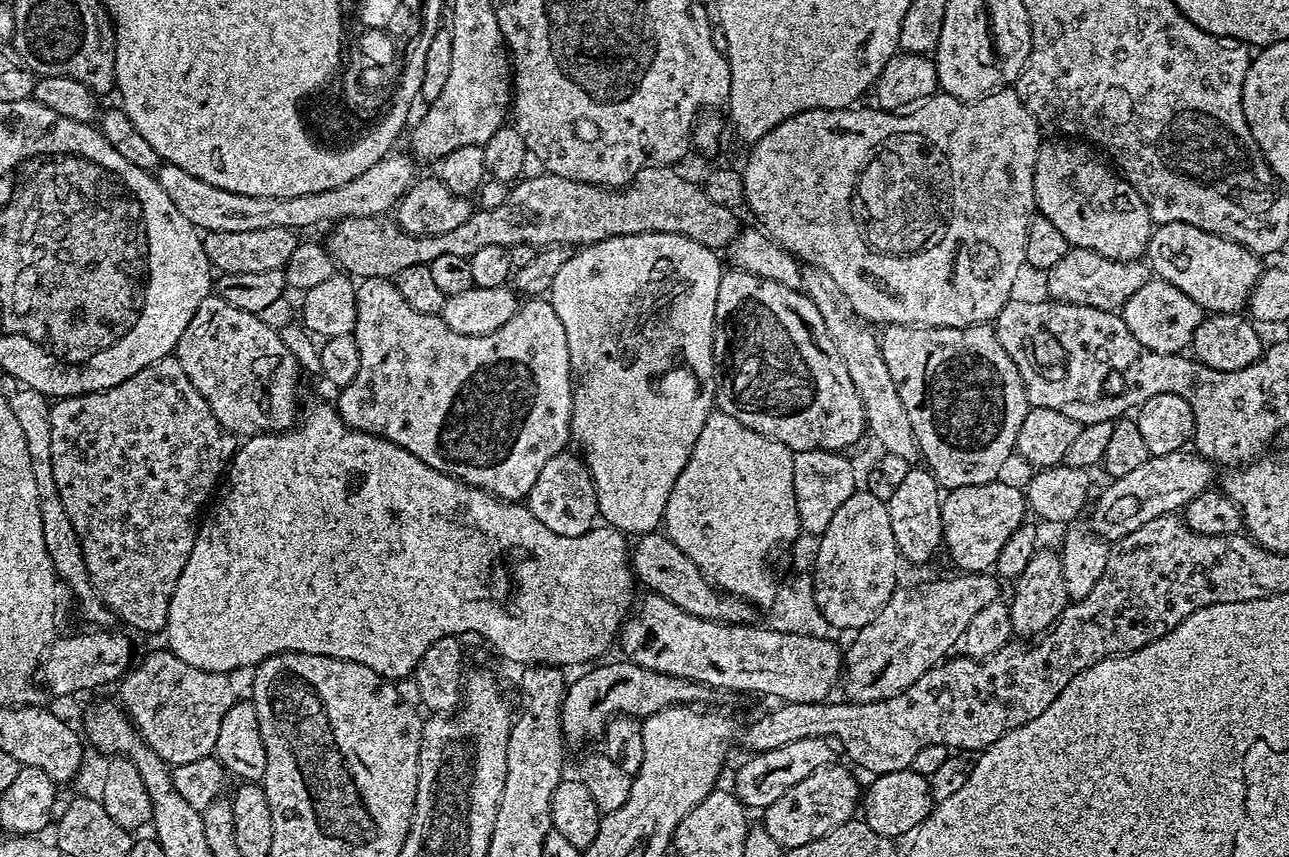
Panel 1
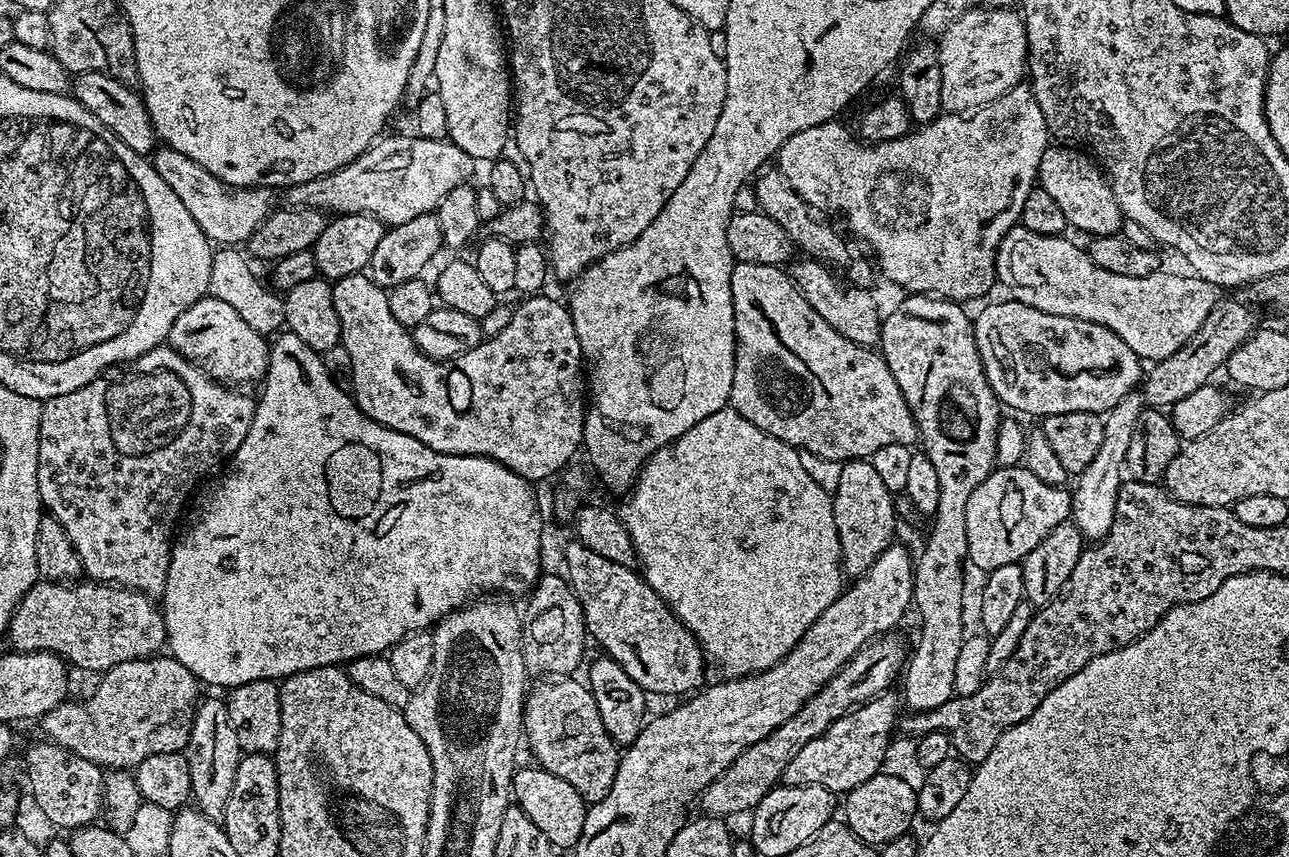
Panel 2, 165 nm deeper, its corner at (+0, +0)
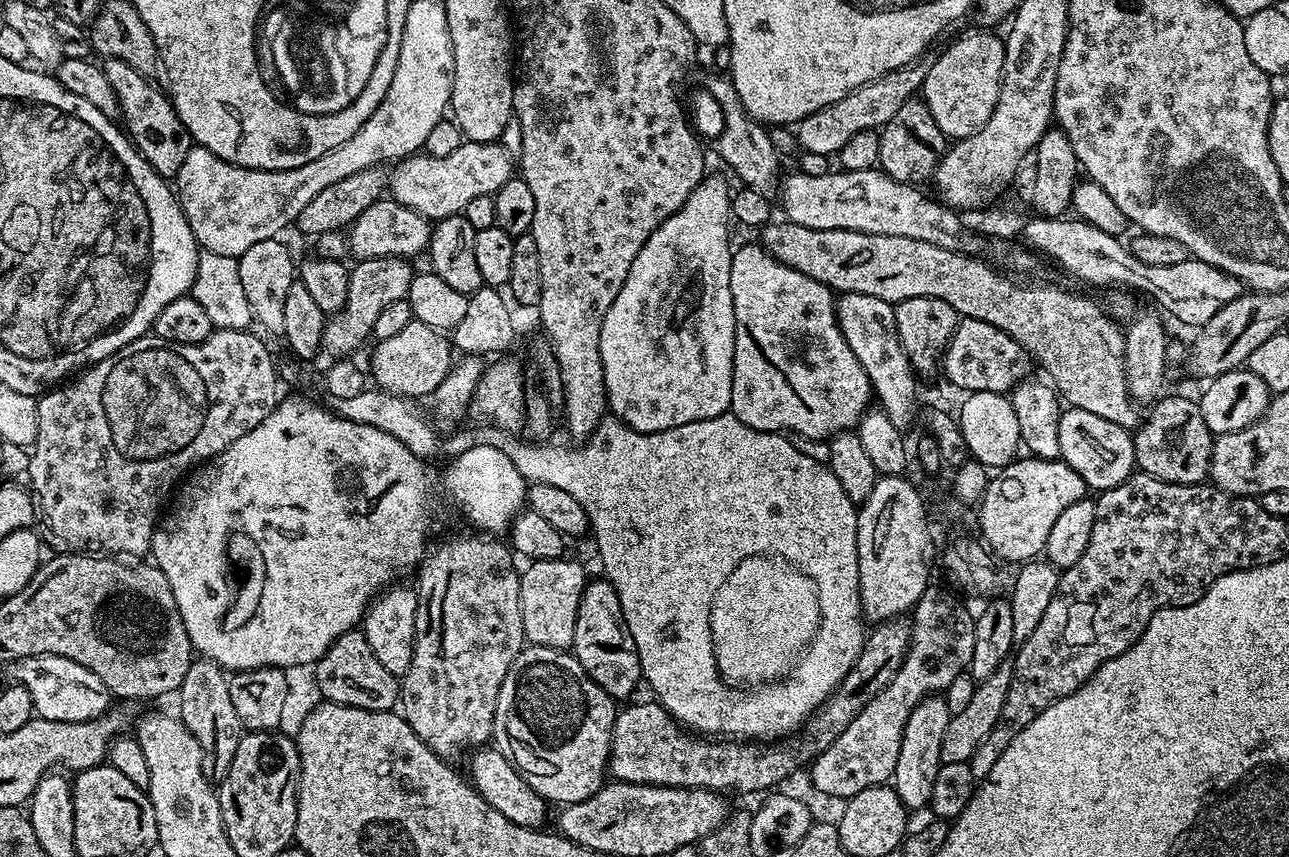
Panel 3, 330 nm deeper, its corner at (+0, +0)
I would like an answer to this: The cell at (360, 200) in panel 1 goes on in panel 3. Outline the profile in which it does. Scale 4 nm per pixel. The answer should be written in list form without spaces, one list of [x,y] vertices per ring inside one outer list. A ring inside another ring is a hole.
[[[465,142],[458,146],[458,150],[454,150],[454,154],[446,154],[446,158],[434,158],[423,154],[407,156],[393,168],[396,169],[391,169],[390,172],[391,199],[422,214],[430,222],[461,215],[466,202],[471,202],[482,194],[495,194],[514,176],[513,157],[500,142]]]

